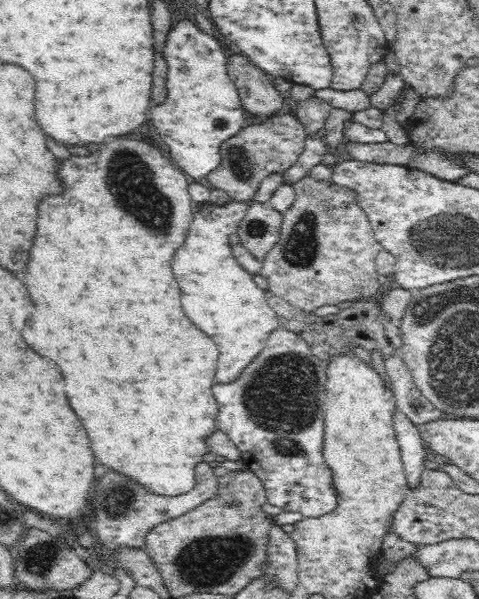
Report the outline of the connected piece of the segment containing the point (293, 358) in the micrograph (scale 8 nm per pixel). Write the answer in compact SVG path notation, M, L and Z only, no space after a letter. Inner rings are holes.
M279 327L269 335L265 349L239 375L237 381L213 387L213 395L219 405L215 427L226 433L242 451L241 460L244 464L251 463L253 459L259 463L261 471L252 471L253 473L257 473L265 483L269 481L273 483L273 485L265 485L267 502L285 511L299 512L310 519L333 511L338 504L333 474L322 452L323 413L325 413L327 393L325 381L327 381L325 362L317 356L310 344L302 338L301 334ZM257 453L277 455L277 459L257 459Z

